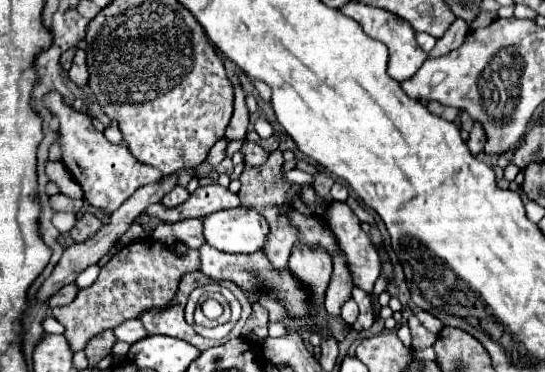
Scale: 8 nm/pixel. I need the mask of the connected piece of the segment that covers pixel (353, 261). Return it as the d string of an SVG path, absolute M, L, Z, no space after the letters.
M332 201L324 219L334 231L336 241L348 259L354 285L370 293L380 273L380 259L374 243L360 229L358 217L346 203Z

